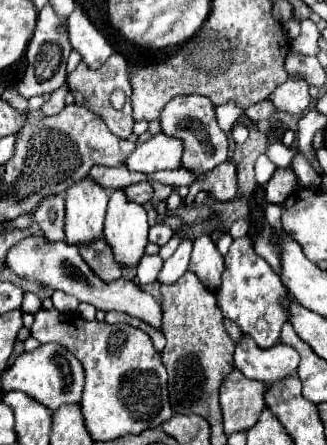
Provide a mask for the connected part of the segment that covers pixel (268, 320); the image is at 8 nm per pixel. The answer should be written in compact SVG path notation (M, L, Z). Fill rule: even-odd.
M249 238L233 240L227 256L225 256L225 272L223 284L217 290L217 308L229 320L233 320L243 334L251 336L257 346L271 348L279 342L279 330L287 322L287 312L281 308L281 300L287 294L281 278L273 272L273 268L255 254Z

